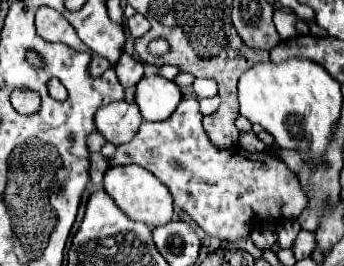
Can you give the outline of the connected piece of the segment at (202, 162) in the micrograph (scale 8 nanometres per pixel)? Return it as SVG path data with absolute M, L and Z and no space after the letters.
M183 99L179 103L175 115L163 123L143 123L139 129L139 135L131 143L125 143L123 147L117 147L117 153L109 159L111 165L141 165L143 169L151 171L157 179L161 179L163 185L173 195L173 201L177 207L181 207L207 235L225 239L225 241L237 241L251 235L251 231L263 223L277 223L283 219L297 219L303 209L309 203L307 193L303 191L297 173L289 171L289 167L271 151L255 151L249 153L245 149L237 147L217 147L211 143L207 133L201 125L201 111L197 99Z

